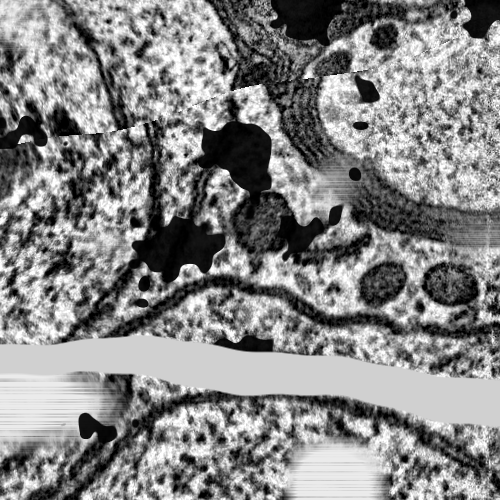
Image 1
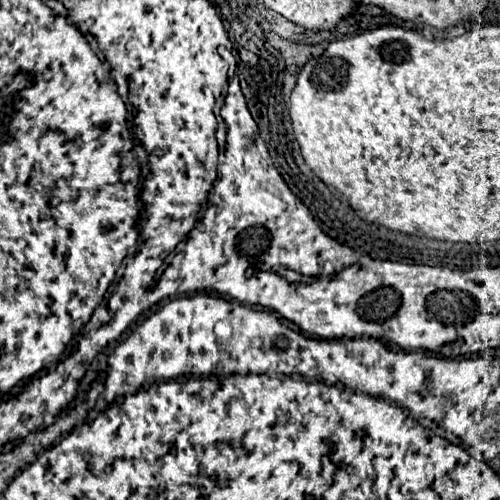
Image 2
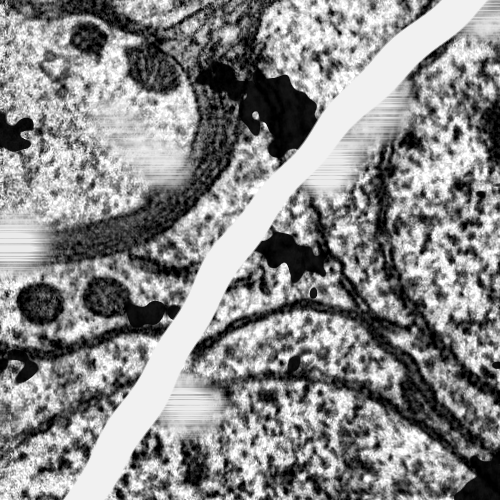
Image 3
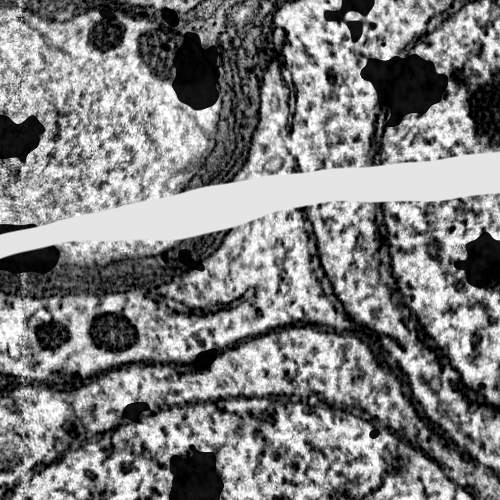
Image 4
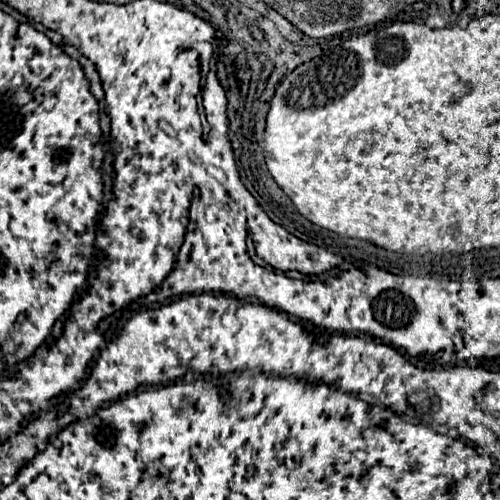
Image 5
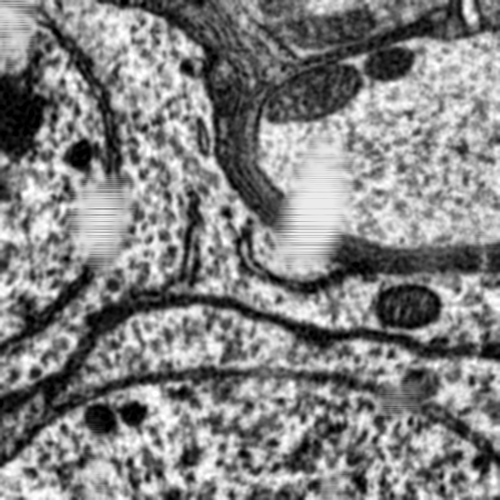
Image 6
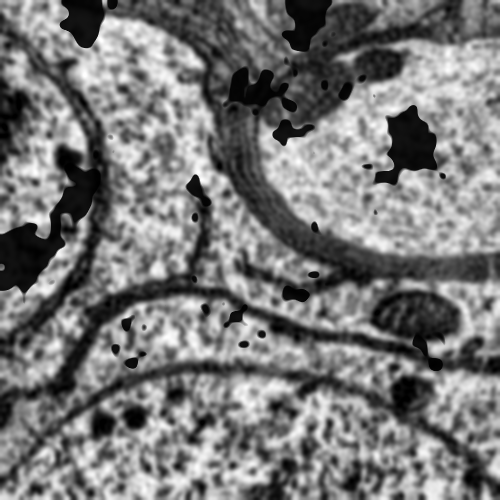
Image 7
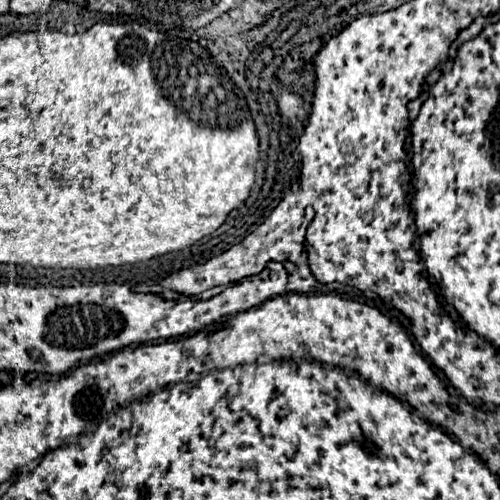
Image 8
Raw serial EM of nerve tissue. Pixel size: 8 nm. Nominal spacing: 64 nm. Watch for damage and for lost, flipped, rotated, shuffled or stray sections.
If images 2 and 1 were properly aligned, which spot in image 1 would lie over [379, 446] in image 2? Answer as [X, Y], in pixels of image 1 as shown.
[388, 468]

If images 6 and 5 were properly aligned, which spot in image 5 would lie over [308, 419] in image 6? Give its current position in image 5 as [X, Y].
[290, 432]

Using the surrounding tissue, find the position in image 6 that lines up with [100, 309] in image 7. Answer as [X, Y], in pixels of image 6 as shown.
[93, 316]

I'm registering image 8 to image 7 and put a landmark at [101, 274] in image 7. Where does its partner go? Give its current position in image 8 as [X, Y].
[399, 281]

